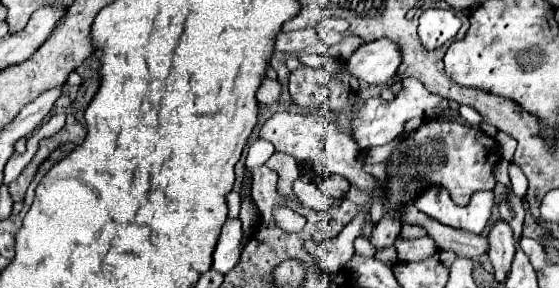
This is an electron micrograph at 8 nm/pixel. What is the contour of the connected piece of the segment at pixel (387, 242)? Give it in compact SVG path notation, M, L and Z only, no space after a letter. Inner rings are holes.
M434 119L434 121L428 121L424 123L416 133L408 135L406 141L394 151L394 155L390 157L390 163L388 163L388 177L390 181L386 183L386 211L388 215L384 215L380 219L380 223L374 227L372 235L370 235L370 243L376 247L376 249L382 249L382 247L392 247L394 241L398 239L400 235L400 227L402 223L398 221L398 207L402 203L410 203L412 201L412 195L420 189L420 187L428 187L432 183L440 183L442 187L448 187L452 199L460 205L468 203L472 191L480 191L480 189L494 189L496 185L496 179L492 175L496 163L502 159L502 153L500 153L500 145L494 137L488 137L480 127L472 127L472 125L464 125L460 121L454 121L454 119Z

